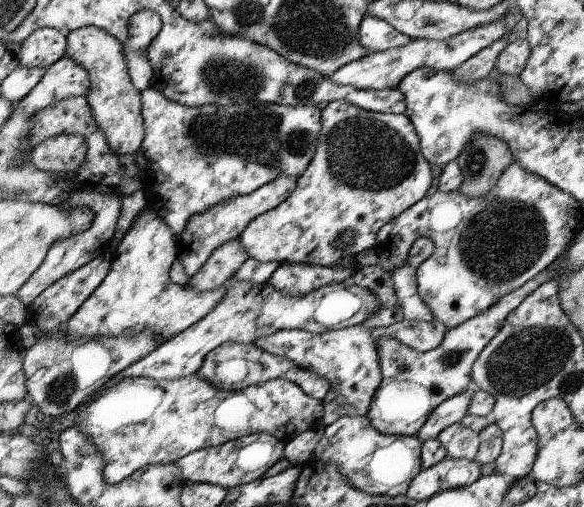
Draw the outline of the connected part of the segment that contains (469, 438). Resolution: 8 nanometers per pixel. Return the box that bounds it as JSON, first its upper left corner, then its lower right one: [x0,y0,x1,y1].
[438,422,481,461]

